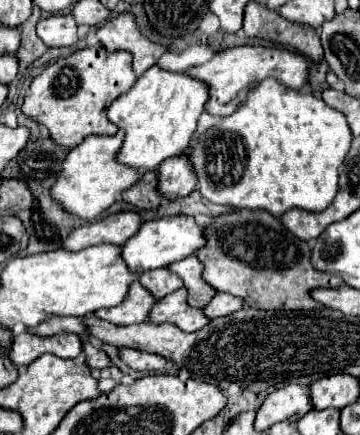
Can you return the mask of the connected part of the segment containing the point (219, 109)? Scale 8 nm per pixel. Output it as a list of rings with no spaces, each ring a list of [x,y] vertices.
[[[235,46],[219,52],[207,64],[195,66],[187,70],[187,74],[203,80],[209,86],[209,102],[207,112],[217,116],[233,114],[245,100],[247,94],[261,84],[267,76],[275,76],[289,88],[305,88],[309,86],[309,62],[295,50],[289,48],[271,48],[271,46]]]

